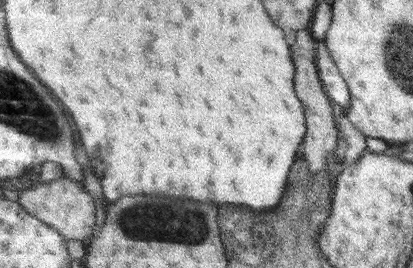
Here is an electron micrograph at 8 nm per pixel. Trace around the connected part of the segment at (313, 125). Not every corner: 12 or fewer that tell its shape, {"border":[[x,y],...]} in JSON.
{"border":[[312,32],[291,46],[306,109],[302,155],[318,174],[338,147],[337,119],[317,67]]}

